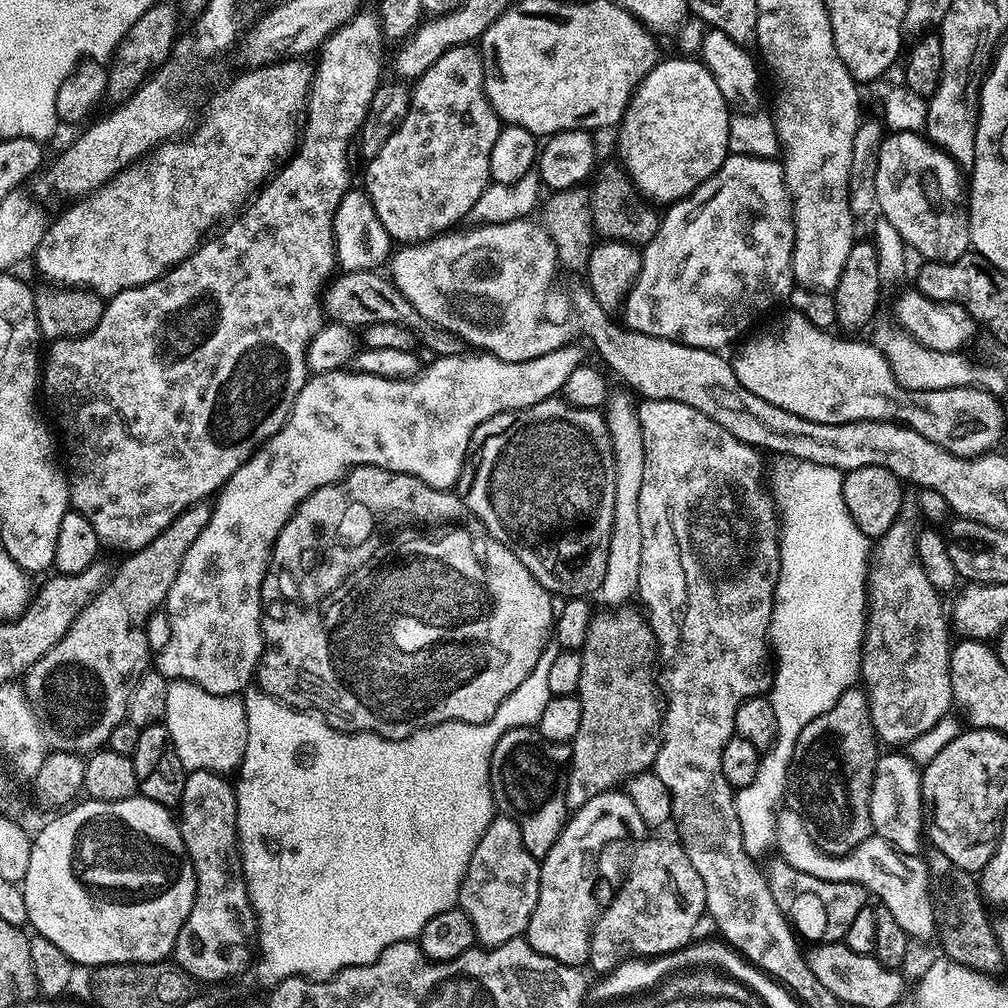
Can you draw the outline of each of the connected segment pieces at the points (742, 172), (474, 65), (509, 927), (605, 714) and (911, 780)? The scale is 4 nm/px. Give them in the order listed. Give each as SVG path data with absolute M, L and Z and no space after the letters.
M729 155L724 165L716 171L706 182L693 188L691 194L683 200L677 200L663 213L660 228L656 237L643 245L642 270L636 279L636 285L628 291L622 305L624 312L623 323L633 332L650 334L667 340L677 340L691 348L710 348L724 350L731 340L739 341L749 331L748 327L759 318L763 312L768 312L779 300L787 301L794 291L792 278L792 255L794 254L794 240L796 238L796 222L792 217L792 195L784 181L784 165L779 159L764 159L758 156Z
M472 44L446 50L426 74L414 81L410 97L405 117L395 126L380 153L367 161L362 184L388 235L403 245L419 244L421 240L455 229L459 225L456 223L471 213L474 202L478 202L482 190L486 190L492 179L490 150L494 150L502 127L484 89L484 57L479 47Z
M493 816L490 826L486 826L486 834L482 834L478 846L474 846L470 866L466 866L466 874L460 883L458 907L472 923L477 941L485 948L497 948L502 946L502 942L521 939L528 931L534 906L538 906L539 889L540 861L532 857L526 846L522 846L522 833L518 831L517 824L505 816Z
M628 610L604 614L608 616L597 615L580 652L582 678L578 695L582 706L582 723L578 726L576 737L570 741L572 758L566 768L568 782L564 785L566 806L570 810L586 806L586 802L598 794L619 789L633 776L649 771L656 763L656 751L660 748L658 737L662 731L662 704L656 701L656 692L652 689L652 660L654 664L658 656L656 639L647 619L639 611L624 611Z
M888 750L876 761L874 770L874 782L870 790L870 818L872 819L872 831L881 836L887 844L892 845L897 852L905 856L920 856L920 847L926 844L926 825L924 822L924 803L922 802L922 790L920 789L921 769L911 757L900 750Z

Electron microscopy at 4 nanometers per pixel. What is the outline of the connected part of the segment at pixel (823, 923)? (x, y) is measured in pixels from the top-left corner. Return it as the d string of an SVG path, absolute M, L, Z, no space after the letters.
M774 858L766 867L766 877L770 894L774 902L778 904L778 910L788 919L797 937L805 941L813 940L813 945L835 944L843 941L846 930L850 930L850 922L854 922L858 910L862 910L869 903L869 893L864 891L862 886L850 882L826 882L822 878L814 878L810 874L802 874L802 870L794 870L784 859Z

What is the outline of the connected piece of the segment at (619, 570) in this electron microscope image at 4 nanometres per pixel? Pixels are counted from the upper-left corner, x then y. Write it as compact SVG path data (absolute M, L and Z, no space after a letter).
M613 395L606 405L606 419L610 430L610 440L614 450L614 470L616 486L614 488L614 526L610 534L610 550L606 558L606 578L602 578L602 586L598 599L605 604L605 609L616 610L628 599L635 597L640 591L640 571L642 570L642 521L638 518L638 490L642 488L642 470L646 470L646 450L642 442L642 426L640 413L635 399L627 400L624 396Z

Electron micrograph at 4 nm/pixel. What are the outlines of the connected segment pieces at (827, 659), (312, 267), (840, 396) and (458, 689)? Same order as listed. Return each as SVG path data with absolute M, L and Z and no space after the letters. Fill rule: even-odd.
M803 462L795 465L796 469L781 482L777 488L774 488L775 495L782 505L781 514L781 540L780 540L780 566L779 582L775 586L775 606L772 608L771 626L769 628L769 643L774 648L778 662L776 664L776 674L772 692L769 691L768 697L774 706L774 716L777 719L778 730L775 732L775 740L772 746L765 749L758 764L758 771L754 779L746 787L737 789L733 800L735 802L735 813L738 814L740 833L743 838L743 848L748 856L759 858L768 848L771 847L776 833L776 822L778 819L778 809L781 807L784 799L785 784L788 781L789 766L793 760L794 746L797 744L798 734L802 732L814 720L830 710L838 698L846 689L853 687L861 677L860 662L863 651L864 633L867 630L867 611L868 611L868 573L870 570L870 557L872 554L871 539L859 530L857 522L853 519L846 506L844 496L844 477L845 473L838 471L830 466L818 466L817 464L805 464Z
M360 10L360 11L358 11L358 12L357 12L357 13L356 13L356 15L355 15L355 16L351 16L351 18L349 18L349 19L348 19L348 20L347 20L347 21L346 21L346 23L345 23L345 24L342 24L342 25L340 25L340 27L339 27L339 28L337 28L337 29L336 29L336 31L335 31L335 32L332 32L332 33L331 33L331 34L329 34L329 35L328 35L328 37L327 37L327 38L326 38L326 39L324 39L324 43L323 43L323 44L321 44L321 45L320 45L320 47L319 47L319 49L318 49L318 55L317 55L317 56L316 56L316 57L315 57L315 59L316 59L316 58L317 58L317 60L314 60L314 71L313 71L313 73L312 73L312 87L311 87L311 88L309 88L309 89L308 89L308 99L307 99L307 101L306 101L306 115L305 115L305 116L304 116L304 117L303 117L303 120L302 120L302 135L301 135L301 136L300 136L300 137L299 137L299 140L298 140L298 147L297 147L297 148L296 148L296 149L295 149L295 152L294 152L294 155L293 155L293 156L292 156L292 157L291 157L291 158L289 158L289 159L287 159L287 160L285 160L285 161L283 161L283 163L281 163L281 164L280 164L280 165L279 165L279 167L277 167L277 169L276 169L276 171L275 171L275 172L273 172L273 173L272 173L272 175L271 175L271 177L270 177L270 179L269 179L269 180L268 180L268 181L267 181L267 183L265 183L265 184L264 184L264 185L263 185L263 187L261 187L261 188L260 188L260 189L259 189L259 191L257 191L257 192L256 192L256 193L255 193L255 195L253 195L253 196L252 196L252 197L251 197L251 200L250 200L250 203L249 203L249 204L248 204L248 205L247 205L247 207L245 207L245 208L244 208L244 209L243 209L243 211L241 211L241 212L240 212L240 213L239 213L239 215L237 215L237 216L236 216L236 217L235 217L235 219L233 219L233 220L232 220L232 221L231 221L231 223L232 223L232 222L233 222L233 224L232 224L232 225L230 225L230 226L229 226L229 228L228 228L228 229L226 229L226 230L225 230L225 232L224 232L224 233L222 233L222 234L221 234L221 236L216 236L216 237L214 237L214 238L213 238L213 240L208 240L208 239L205 239L205 240L204 240L204 241L203 241L203 243L201 243L201 245L200 245L200 247L199 247L199 248L197 248L197 249L196 249L196 251L194 251L194 252L192 252L192 253L190 253L190 255L188 255L188 257L186 257L186 258L185 258L185 260L181 260L181 261L180 261L180 263L178 263L178 264L176 264L176 265L174 265L174 267L172 267L172 268L169 268L169 269L168 269L168 271L167 271L167 272L165 272L165 273L164 273L164 275L162 275L162 276L159 276L159 277L158 277L158 278L157 278L157 279L156 279L156 280L152 280L152 281L151 281L151 282L150 282L150 283L149 283L149 284L139 284L139 285L138 285L138 287L137 287L137 288L127 288L127 289L126 289L126 290L122 290L122 291L121 291L121 292L120 292L120 293L119 293L119 294L117 294L117 296L113 296L113 297L111 297L111 299L109 299L109 300L108 300L108 301L107 301L107 303L105 303L105 305L104 305L104 313L103 313L103 314L102 314L102 318L101 318L101 319L100 319L100 321L99 321L99 322L98 322L98 326L94 326L94 330L93 330L93 331L92 331L92 332L91 332L91 333L90 333L90 334L86 334L86 335L85 335L85 336L79 336L79 338L78 338L78 339L77 339L77 340L54 340L54 341L51 341L51 344L50 344L50 347L49 347L49 348L52 348L52 349L50 349L50 350L49 350L49 352L48 352L48 349L47 349L47 352L46 352L46 359L45 359L45 360L44 360L44 361L43 361L43 364L42 364L42 392L43 392L43 395L45 395L45 394L46 394L46 395L48 395L48 400L49 400L49 402L50 402L50 403L52 403L52 404L53 404L53 406L54 406L54 407L56 407L56 412L57 412L57 414L58 414L58 415L60 415L60 428L61 428L61 430L62 430L62 431L64 431L64 444L65 444L65 446L66 446L66 447L68 447L68 452L69 452L69 456L68 456L68 460L67 460L67 456L66 456L66 464L67 464L67 467L68 467L68 468L69 468L69 469L70 469L70 471L69 471L69 472L68 472L68 473L67 473L67 477L68 477L68 499L69 499L69 501L70 501L70 504L71 504L71 507L72 507L72 508L73 508L73 509L75 509L75 511L77 511L77 512L80 512L80 513L81 513L81 514L82 514L82 515L83 515L83 516L85 516L85 517L86 517L86 518L87 518L87 519L88 519L88 521L89 521L89 522L90 522L90 524L91 524L91 525L92 525L92 526L94 526L94 532L95 532L95 533L96 533L96 534L98 534L98 538L99 538L99 539L100 539L100 541L101 541L101 542L103 542L103 543L104 543L104 544L105 544L105 545L108 545L108 544L110 544L110 545L112 545L112 546L118 546L118 547L120 547L120 548L122 548L122 547L124 547L124 548L128 548L128 549L124 549L124 550L139 550L139 549L141 549L141 548L144 548L144 547L146 547L146 546L147 546L147 544L148 544L148 543L150 543L150 542L151 542L151 540L153 540L153 539L154 539L154 537L156 537L156 536L157 536L157 534L158 534L158 533L160 533L160 532L161 532L161 530L163 530L163 529L164 529L164 528L168 528L168 527L169 527L169 526L170 526L170 522L174 522L174 518L178 518L178 514L182 514L182 513L183 513L183 512L184 512L184 511L185 511L185 510L186 510L186 509L188 509L188 508L189 508L189 506L190 506L190 505L192 505L192 504L193 504L193 503L194 503L194 502L198 502L198 501L199 501L199 500L208 500L208 499L209 499L209 497L211 497L211 496L212 496L212 495L210 495L210 494L211 494L211 492L213 492L213 494L216 494L216 493L219 493L219 492L220 492L220 490L221 490L221 489L222 489L222 488L223 488L223 486L224 486L224 482L225 482L225 481L226 481L226 480L229 480L229 479L230 479L230 477L231 477L231 476L232 476L232 475L233 475L233 474L234 474L234 470L238 470L238 469L239 469L239 468L241 468L241 466L243 466L243 464L245 464L245 462L246 462L246 461L248 461L248 460L249 460L249 458L250 458L250 457L252 457L252 456L253 456L253 455L254 455L254 453L255 453L255 452L256 452L256 450L257 450L257 448L259 448L259 447L260 447L260 445L261 445L261 444L264 444L264 443L266 443L266 442L267 442L267 441L268 441L268 439L269 439L269 438L270 438L270 437L272 437L272 435L273 435L273 434L275 434L275 432L277 432L277 430L278 430L278 429L279 429L279 428L280 428L280 427L281 427L281 426L283 426L283 424L285 424L285 422L287 422L287 421L288 421L288 416L289 416L289 414L291 414L291 412L292 412L292 407L293 407L293 406L294 406L294 402L295 402L295 401L296 401L296 399L297 399L297 398L298 398L298 394L299 394L299 393L300 393L300 391L301 391L301 390L302 390L302 386L303 386L303 385L304 385L304 382L305 382L305 380L307 380L307 379L308 379L308 377L309 377L309 375L310 375L310 373L309 373L309 370L308 370L308 364L307 364L307 361L306 361L306 355L307 355L307 353L308 353L308 344L309 344L309 342L311 342L311 340L312 340L312 335L314 335L314 334L315 334L315 332L317 332L317 330L318 330L318 329L320 329L320 328L321 328L321 327L322 327L322 306L321 306L321 303L320 303L320 300L319 300L319 296L320 296L320 295L321 295L321 292L322 292L322 289L323 289L323 288L324 288L324 287L325 287L325 284L326 284L326 281L327 281L327 280L328 280L328 279L329 279L329 277L331 277L331 276L332 276L332 275L333 275L333 272L334 272L334 271L332 271L332 268L333 268L333 269L335 269L335 268L336 268L336 267L337 267L337 263L336 263L336 247L335 247L335 246L334 246L334 238L333 238L333 237L332 237L332 223L333 223L333 222L334 222L334 214L335 214L335 213L336 213L336 211L337 211L337 210L338 210L338 202L339 202L339 201L340 201L340 199L342 199L342 197L343 197L343 196L344 196L344 194L345 194L345 192L347 192L347 191L349 191L349 188L350 188L350 184L348 184L348 150L349 150L349 154L350 154L350 143L351 143L351 142L352 142L352 141L353 141L353 138L354 138L354 137L355 137L355 136L356 136L356 135L357 135L357 129L359 129L359 128L360 128L360 126L361 126L361 125L362 125L362 124L363 124L363 120L364 120L364 119L365 119L365 118L366 118L366 114L367 114L367 111L368 111L368 110L370 110L370 102L371 102L371 99L372 99L372 98L374 98L374 94L375 94L375 92L376 92L376 91L378 91L378 90L379 90L379 88L380 88L380 86L381 86L381 85L382 85L382 78L380 78L380 71L382 71L382 70L383 70L383 68L384 68L384 44L385 44L385 45L386 45L386 37L385 37L385 34L384 34L384 25L383 25L383 24L382 24L382 23L381 23L381 20L380 20L380 18L379 18L379 15L377 15L377 13L376 13L376 12L375 12L375 11L372 11L372 12L366 12L366 10ZM218 348L220 348L220 350L222 350L222 352L224 352L224 364L226 364L226 366L230 366L230 368L226 368L226 372L224 372L224 376L222 376L222 380L224 380L224 386L222 386L222 390L220 390L220 364L218 364ZM254 348L256 348L256 356L246 356L246 358L244 358L244 354L246 354L246 352L250 352L250 350L254 350ZM238 364L240 364L240 368L242 368L242 366L244 366L244 368L248 368L248 370L244 370L244 378L236 378L236 376L234 376L234 374L236 374L236 368L238 368Z
M788 310L781 320L774 321L761 336L749 335L739 345L740 353L734 358L731 357L730 363L738 382L742 382L742 386L746 386L750 394L758 394L758 398L766 398L770 406L790 410L790 414L798 414L798 418L810 418L810 422L823 424L854 424L863 420L895 422L913 428L918 434L922 434L922 438L959 456L983 454L997 447L996 443L999 442L1004 428L1004 408L996 401L997 397L993 393L978 386L921 392L903 388L894 378L891 364L877 345L875 348L874 345L863 344L860 340L843 340L840 336L831 336L832 334L831 331L816 328L810 322L806 322L806 318L802 318L800 312Z
M357 466L347 473L343 478L334 481L333 484L327 484L322 486L318 490L314 490L314 494L310 494L296 507L292 517L286 522L286 526L282 526L282 530L278 534L276 543L272 546L272 558L268 561L268 569L264 575L264 581L260 587L260 628L264 631L264 653L260 655L260 665L256 668L256 674L254 677L255 683L267 694L272 696L276 700L281 700L283 704L289 704L290 707L296 708L300 712L313 713L327 722L331 728L336 728L339 732L372 732L375 736L385 736L387 740L401 740L406 738L410 734L414 734L418 730L423 728L433 728L435 724L445 724L453 720L454 722L466 722L467 724L481 724L486 722L490 718L494 718L494 710L498 710L502 706L502 702L506 702L510 698L510 694L514 694L518 690L518 685L526 679L526 674L530 674L530 670L534 670L534 666L538 666L538 658L542 658L542 650L550 642L550 633L554 628L554 597L551 592L547 592L543 586L541 586L534 578L534 574L530 574L530 570L526 570L526 566L522 566L522 562L518 562L518 558L505 547L502 542L498 542L488 531L486 526L482 526L480 519L468 509L467 503L455 491L445 490L442 488L436 488L436 494L438 498L444 500L444 504L450 504L450 500L454 499L454 502L458 502L458 510L456 512L446 512L442 510L444 514L438 514L438 510L410 510L410 504L408 504L408 510L400 510L396 514L396 518L390 518L388 522L382 522L382 528L374 530L372 534L368 534L368 528L370 528L370 514L372 510L378 510L380 508L380 498L382 498L382 490L384 490L384 468L375 468L374 466ZM364 538L368 540L368 552L366 552L366 558L358 564L358 566L352 566L352 570L348 570L344 576L342 576L342 570L338 568L340 564L340 554L338 554L338 544L348 544L346 540L352 540L352 550L356 552L358 548L358 542L364 542Z

